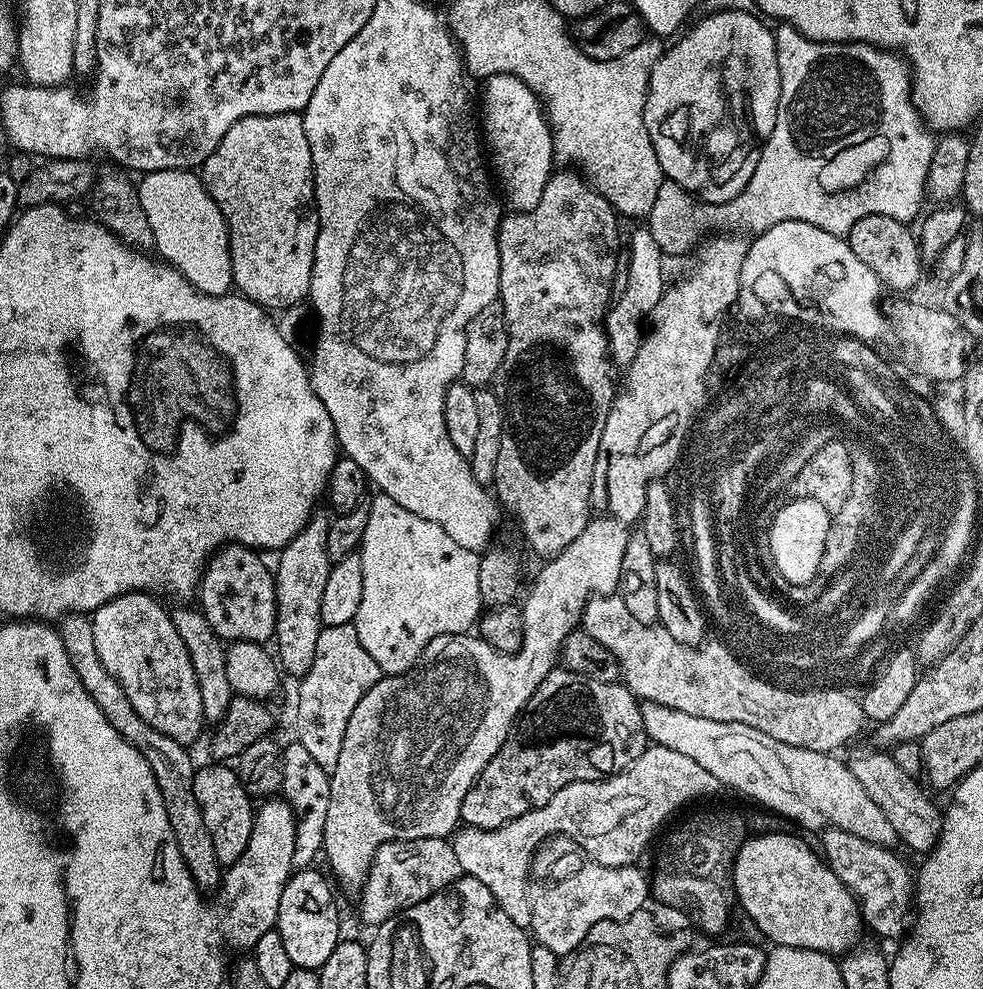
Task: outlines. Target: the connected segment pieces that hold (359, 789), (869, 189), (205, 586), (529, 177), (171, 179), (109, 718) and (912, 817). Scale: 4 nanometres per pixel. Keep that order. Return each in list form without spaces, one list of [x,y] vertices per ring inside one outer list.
[[[592,518],[589,519],[588,525],[556,556],[547,561],[548,564],[536,576],[536,581],[532,584],[532,589],[527,592],[522,600],[521,624],[524,627],[522,634],[521,646],[517,652],[499,652],[494,650],[484,640],[481,640],[476,634],[461,634],[459,636],[439,636],[426,646],[426,650],[420,656],[420,663],[409,672],[403,672],[397,676],[384,676],[354,706],[354,714],[350,714],[350,723],[346,726],[346,738],[342,738],[342,751],[338,754],[338,766],[330,773],[328,781],[330,782],[330,807],[326,810],[326,830],[324,831],[324,846],[322,856],[328,859],[328,864],[332,867],[331,875],[340,879],[340,884],[344,888],[361,887],[364,879],[368,876],[368,871],[372,865],[372,858],[375,856],[383,844],[389,844],[395,840],[417,840],[418,838],[438,838],[443,840],[451,837],[457,831],[461,823],[460,811],[462,810],[462,798],[466,798],[466,790],[474,786],[478,774],[498,754],[500,747],[508,741],[510,733],[513,731],[517,716],[530,702],[534,690],[546,678],[546,674],[557,667],[558,655],[564,640],[572,632],[577,631],[584,615],[584,608],[588,601],[594,596],[611,596],[619,589],[620,571],[622,570],[622,554],[626,554],[626,542],[628,541],[629,529],[620,521],[611,518]]]
[[[785,23],[774,33],[780,105],[774,130],[759,151],[758,166],[742,194],[729,198],[724,204],[707,204],[665,179],[646,217],[654,242],[658,242],[665,257],[691,253],[709,234],[759,234],[787,220],[810,222],[810,226],[847,237],[854,222],[870,214],[886,214],[905,222],[915,221],[921,215],[920,207],[926,203],[927,174],[938,140],[914,106],[907,63],[895,51],[875,48],[872,44],[814,42]]]
[[[226,544],[213,552],[200,577],[199,611],[210,622],[217,636],[224,642],[248,640],[264,644],[276,634],[276,581],[271,567],[264,565],[259,551],[243,544]]]
[[[498,74],[487,77],[483,84],[482,140],[486,145],[503,203],[509,213],[529,212],[534,210],[534,206],[538,206],[542,190],[546,190],[546,182],[554,171],[552,128],[548,125],[548,117],[539,96],[530,85],[522,82],[522,78]]]
[[[179,168],[178,170],[154,170],[145,172],[139,177],[138,191],[142,210],[146,210],[146,218],[150,222],[150,230],[155,251],[160,251],[165,261],[183,274],[199,292],[207,296],[226,296],[233,291],[232,259],[228,249],[228,224],[214,198],[208,192],[207,185],[195,171]]]
[[[71,612],[68,616],[61,616],[58,621],[58,631],[62,638],[62,646],[66,646],[66,658],[70,658],[70,666],[74,666],[74,674],[78,674],[82,686],[86,686],[86,694],[90,694],[90,698],[94,698],[98,710],[102,710],[102,714],[106,714],[106,722],[110,722],[110,726],[114,726],[114,730],[118,730],[118,734],[122,734],[122,738],[126,738],[126,742],[130,742],[130,746],[134,746],[134,750],[138,750],[138,754],[142,754],[142,758],[146,758],[146,762],[150,762],[150,770],[154,770],[158,790],[162,790],[162,802],[166,802],[166,818],[170,818],[170,830],[174,830],[178,850],[182,850],[182,858],[194,878],[196,887],[201,890],[218,887],[222,865],[218,862],[218,854],[214,854],[214,842],[210,838],[210,830],[206,830],[206,818],[202,818],[198,798],[194,798],[194,774],[197,765],[192,764],[192,756],[188,753],[191,751],[185,745],[174,742],[174,738],[166,738],[166,734],[158,734],[158,730],[154,730],[154,726],[150,726],[150,722],[142,722],[138,710],[134,710],[134,706],[130,706],[130,698],[126,698],[126,690],[122,690],[122,686],[114,678],[114,674],[110,674],[110,670],[106,670],[106,666],[102,666],[102,658],[98,658],[98,650],[94,646],[94,626],[85,613]]]
[[[875,750],[876,752],[860,752],[853,760],[850,760],[850,767],[854,778],[862,782],[866,794],[874,798],[878,810],[886,814],[890,826],[894,826],[899,843],[913,848],[919,854],[927,854],[932,851],[936,839],[940,836],[940,821],[942,819],[941,809],[936,809],[936,804],[927,796],[929,793],[923,787],[919,788],[917,777],[906,774],[901,770],[898,762],[887,751]]]

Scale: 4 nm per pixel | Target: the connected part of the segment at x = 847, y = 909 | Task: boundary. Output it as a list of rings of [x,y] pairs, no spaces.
[[[783,830],[749,835],[734,854],[730,871],[735,899],[740,899],[739,907],[747,916],[754,918],[765,941],[773,940],[773,945],[786,948],[814,950],[817,954],[833,958],[851,952],[861,943],[862,917],[856,897],[828,867],[821,853],[810,850],[799,835],[791,836]]]

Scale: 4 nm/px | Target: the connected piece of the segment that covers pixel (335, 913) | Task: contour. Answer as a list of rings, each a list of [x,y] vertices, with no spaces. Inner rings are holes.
[[[315,867],[293,871],[278,902],[275,931],[279,932],[282,943],[286,946],[286,955],[293,968],[319,970],[326,958],[330,958],[334,946],[342,939],[340,912],[336,909],[336,896],[328,885],[329,877],[316,871]]]

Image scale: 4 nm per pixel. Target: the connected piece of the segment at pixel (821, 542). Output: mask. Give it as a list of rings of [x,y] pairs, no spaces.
[[[802,498],[780,505],[768,531],[768,554],[771,567],[784,584],[808,586],[815,578],[816,571],[824,564],[826,534],[830,530],[831,521],[828,507],[817,500]]]

